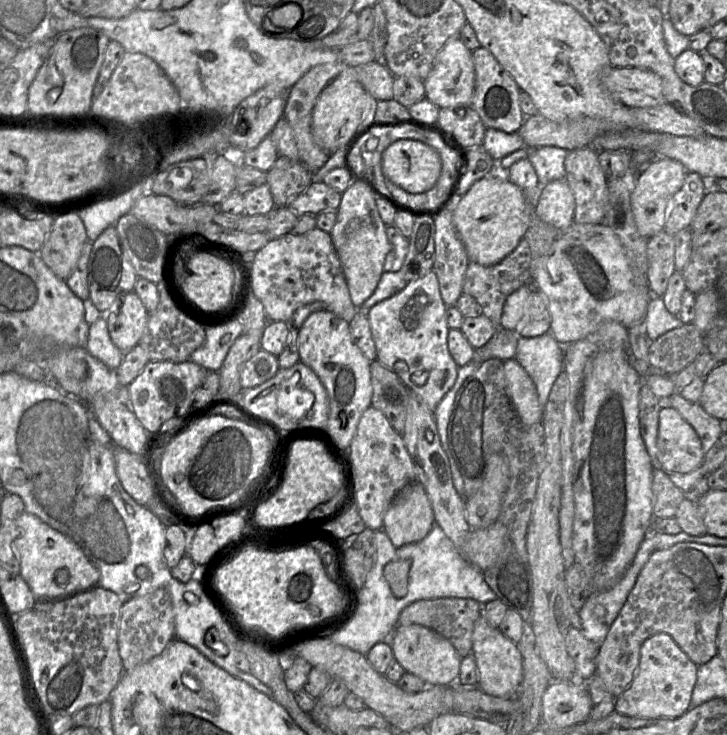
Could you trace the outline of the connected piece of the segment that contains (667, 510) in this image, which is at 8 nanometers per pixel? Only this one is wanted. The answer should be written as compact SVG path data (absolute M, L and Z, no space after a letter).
M653 468L654 518L674 518L680 503L688 496L673 484L666 472Z

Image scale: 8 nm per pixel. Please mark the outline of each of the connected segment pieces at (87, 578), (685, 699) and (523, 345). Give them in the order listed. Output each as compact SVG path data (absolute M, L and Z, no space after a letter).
M25 511L17 518L16 524L15 551L19 556L20 575L36 600L64 599L98 586L98 569L69 538Z
M657 633L649 637L642 644L635 678L615 700L615 711L644 718L675 718L683 715L691 708L697 668L698 665L690 660L670 635Z
M550 332L536 337L519 337L514 359L533 380L542 407L553 383L563 371L563 349L564 346Z

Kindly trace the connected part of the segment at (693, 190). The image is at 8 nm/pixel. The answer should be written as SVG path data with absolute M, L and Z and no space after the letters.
M687 172L682 187L674 194L663 230L675 235L689 228L706 193L706 180L696 172Z

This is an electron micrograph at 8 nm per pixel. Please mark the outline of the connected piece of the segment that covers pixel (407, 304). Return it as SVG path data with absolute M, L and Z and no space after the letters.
M431 270L366 311L376 346L376 359L396 373L409 391L433 411L452 388L459 368L448 349L447 308L437 276Z

